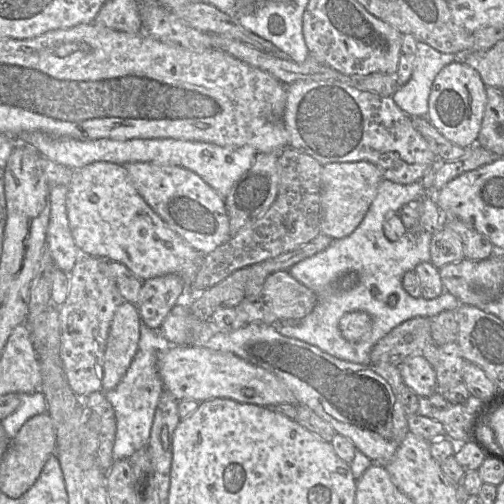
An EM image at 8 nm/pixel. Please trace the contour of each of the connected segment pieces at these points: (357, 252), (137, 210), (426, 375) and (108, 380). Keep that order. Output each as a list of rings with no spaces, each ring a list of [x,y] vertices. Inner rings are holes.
[[[383,179],[365,217],[353,233],[342,239],[334,239],[325,250],[288,270],[293,278],[316,293],[318,301],[313,311],[295,324],[278,325],[279,332],[283,336],[315,345],[338,359],[367,365],[371,364],[372,347],[395,327],[415,317],[433,317],[442,311],[455,311],[460,304],[464,304],[446,290],[434,299],[425,299],[412,297],[403,287],[402,279],[406,272],[415,270],[420,263],[430,262],[432,233],[425,230],[408,231],[397,241],[389,240],[384,234],[383,225],[389,216],[398,214],[404,205],[417,202],[425,194],[434,196],[435,193],[434,190],[426,191],[421,180],[399,184]],[[347,271],[358,274],[357,286],[348,291],[331,289],[337,277]],[[391,295],[398,298],[393,307],[387,303]],[[352,311],[364,311],[372,318],[371,330],[356,342],[346,340],[339,329],[340,319]]]
[[[94,162],[76,169],[68,185],[66,207],[71,233],[82,256],[100,257],[124,264],[140,280],[178,274],[185,286],[194,282],[204,254],[190,246],[141,197],[126,166],[110,162]]]
[[[421,354],[406,358],[399,369],[404,384],[417,396],[427,397],[438,391],[435,369]]]
[[[124,301],[116,310],[104,353],[102,391],[114,389],[127,372],[139,345],[141,318],[136,304]]]

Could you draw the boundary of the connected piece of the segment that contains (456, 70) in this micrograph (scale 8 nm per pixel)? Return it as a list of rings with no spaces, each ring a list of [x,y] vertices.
[[[458,58],[445,66],[432,84],[428,119],[450,142],[463,148],[475,145],[487,103],[486,88],[477,70]]]

